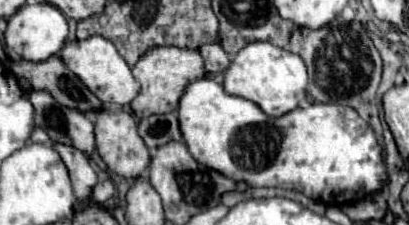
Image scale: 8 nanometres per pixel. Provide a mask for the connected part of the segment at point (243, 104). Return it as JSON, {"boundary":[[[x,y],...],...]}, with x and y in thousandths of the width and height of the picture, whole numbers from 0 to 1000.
{"boundary":[[[491,347],[467,364],[443,427],[438,551],[462,676],[487,729],[521,747],[579,809],[599,809],[614,836],[677,827],[731,844],[795,916],[829,924],[868,907],[892,871],[927,853],[946,818],[946,764],[932,702],[936,658],[922,631],[912,569],[853,471],[765,453],[751,480],[721,480],[682,524],[663,524],[623,453],[589,427],[565,427],[526,356]]]}

